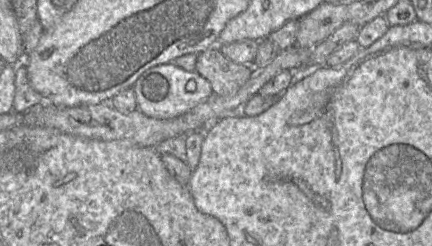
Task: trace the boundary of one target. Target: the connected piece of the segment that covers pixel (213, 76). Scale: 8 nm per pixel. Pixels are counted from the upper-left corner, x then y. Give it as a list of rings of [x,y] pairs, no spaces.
[[[214,46],[198,54],[195,70],[211,84],[212,94],[235,94],[250,78],[252,65],[238,64],[226,58]]]

